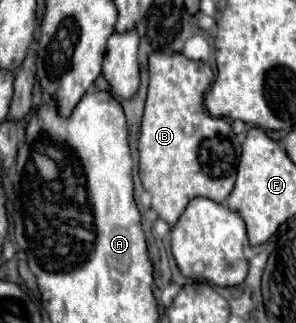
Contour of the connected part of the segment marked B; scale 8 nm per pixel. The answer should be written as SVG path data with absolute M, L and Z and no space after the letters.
M149 54L149 94L139 138L139 178L143 182L143 188L153 196L153 210L169 226L179 220L191 198L205 196L215 202L225 202L235 184L239 152L233 142L231 124L225 118L213 118L203 106L203 94L211 86L211 82L213 70L205 62L189 60L183 54Z

